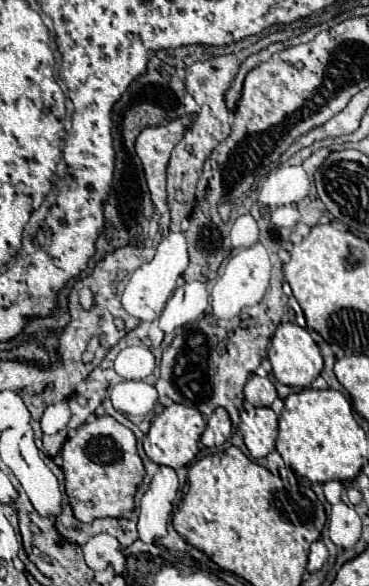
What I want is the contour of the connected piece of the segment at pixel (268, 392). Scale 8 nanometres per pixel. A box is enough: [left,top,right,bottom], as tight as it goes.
[245,374,277,406]

